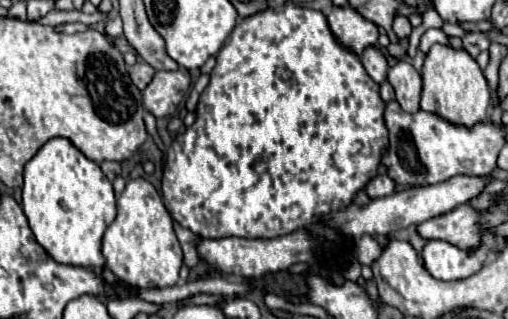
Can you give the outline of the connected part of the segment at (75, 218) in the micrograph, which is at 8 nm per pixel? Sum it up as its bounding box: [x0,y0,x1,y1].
[23,137,115,267]

